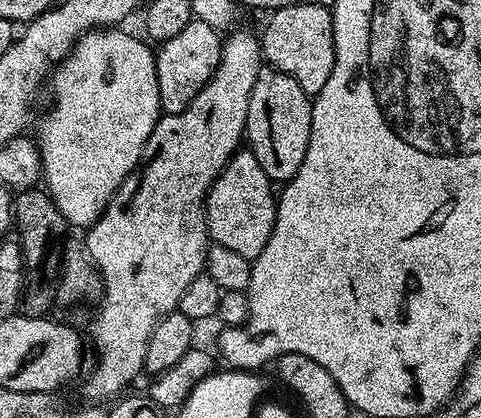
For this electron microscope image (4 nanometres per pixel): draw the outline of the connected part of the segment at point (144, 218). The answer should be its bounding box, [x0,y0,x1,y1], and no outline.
[82,28,264,402]

